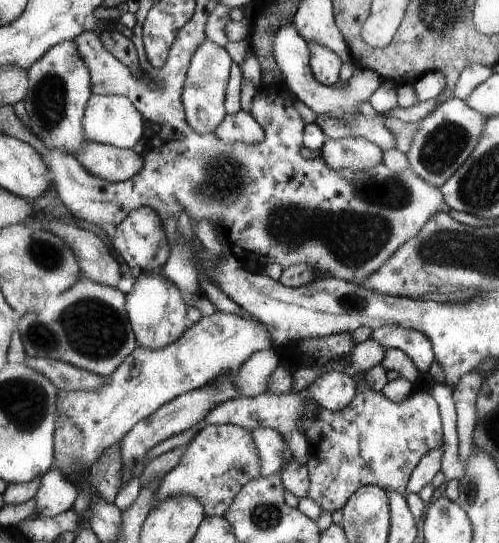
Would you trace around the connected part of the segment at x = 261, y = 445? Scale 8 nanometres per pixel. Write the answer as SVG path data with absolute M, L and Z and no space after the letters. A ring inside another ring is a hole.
M254 429L252 433L254 449L258 455L260 465L260 477L270 477L274 473L280 473L282 469L282 445L284 439L274 429Z

